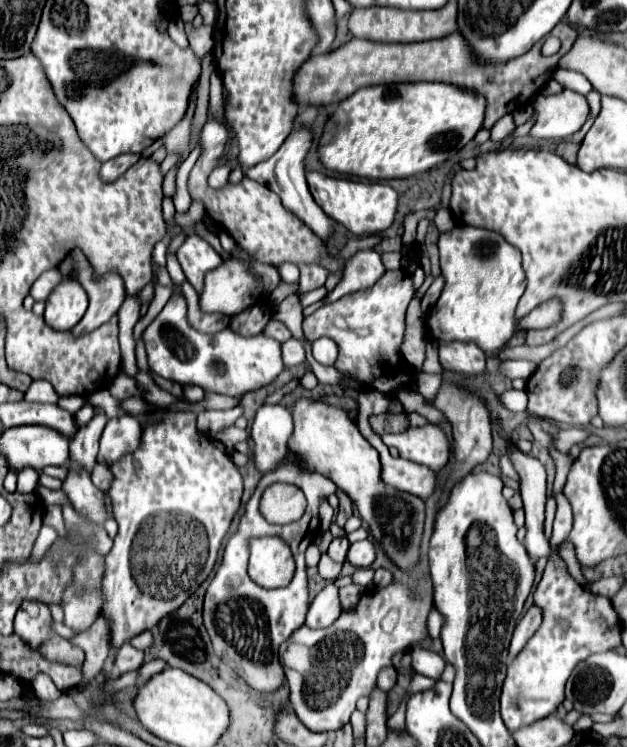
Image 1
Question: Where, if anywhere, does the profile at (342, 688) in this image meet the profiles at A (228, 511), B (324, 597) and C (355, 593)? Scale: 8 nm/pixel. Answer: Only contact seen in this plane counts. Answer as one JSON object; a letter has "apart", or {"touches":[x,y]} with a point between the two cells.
{"A":"apart","B":{"touches":[322,627]},"C":{"touches":[356,606]}}

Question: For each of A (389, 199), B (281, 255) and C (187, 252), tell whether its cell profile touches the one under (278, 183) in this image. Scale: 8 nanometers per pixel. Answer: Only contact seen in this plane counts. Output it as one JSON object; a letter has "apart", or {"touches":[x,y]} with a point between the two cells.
{"A":{"touches":[315,200]},"B":{"touches":[286,206]},"C":"apart"}

